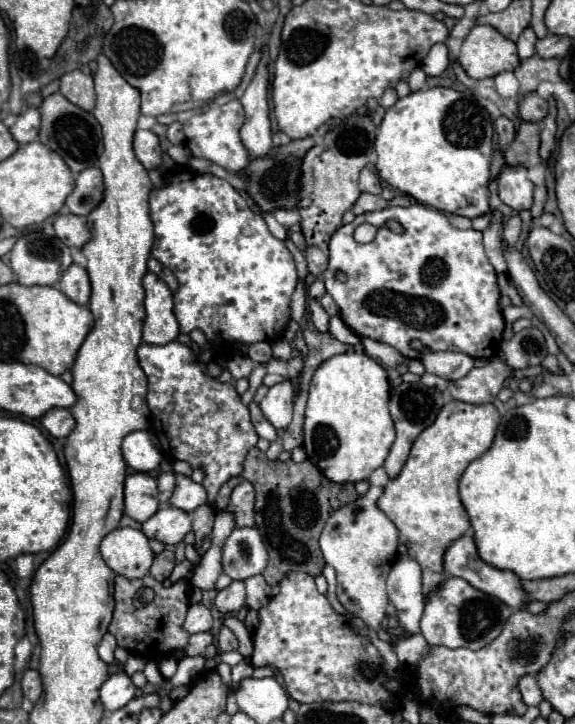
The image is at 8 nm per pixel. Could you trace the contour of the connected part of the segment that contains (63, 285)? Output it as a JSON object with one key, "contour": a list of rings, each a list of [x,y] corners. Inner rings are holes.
{"contour":[[[72,262],[72,267],[68,267],[68,271],[64,271],[58,287],[74,303],[88,305],[88,299],[90,299],[90,279],[88,279],[86,269],[80,267],[79,264],[76,265],[76,263]]]}

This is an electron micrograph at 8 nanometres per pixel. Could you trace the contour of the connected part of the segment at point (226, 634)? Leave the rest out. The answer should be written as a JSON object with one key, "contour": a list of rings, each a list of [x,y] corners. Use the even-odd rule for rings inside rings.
{"contour":[[[222,627],[222,631],[220,631],[218,649],[220,651],[234,651],[234,649],[238,649],[238,639],[236,639],[236,635],[228,627]]]}

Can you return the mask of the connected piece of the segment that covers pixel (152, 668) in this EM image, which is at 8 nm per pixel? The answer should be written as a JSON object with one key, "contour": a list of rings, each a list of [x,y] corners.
{"contour":[[[148,661],[148,663],[146,663],[144,675],[146,675],[146,679],[148,679],[152,685],[160,685],[160,683],[164,681],[164,677],[160,675],[160,669],[158,669],[158,663],[156,663],[156,661]]]}

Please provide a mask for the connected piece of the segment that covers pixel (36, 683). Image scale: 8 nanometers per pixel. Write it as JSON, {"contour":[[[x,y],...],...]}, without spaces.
{"contour":[[[28,669],[28,671],[24,673],[22,691],[24,691],[24,697],[28,697],[32,703],[36,703],[36,701],[40,699],[40,695],[42,695],[42,681],[40,681],[38,671]]]}

